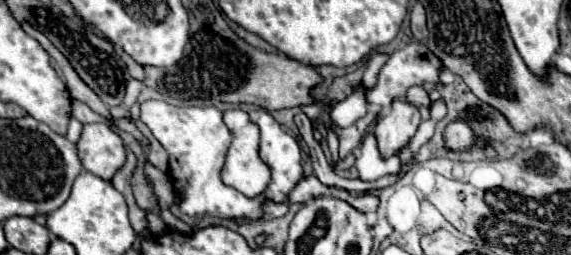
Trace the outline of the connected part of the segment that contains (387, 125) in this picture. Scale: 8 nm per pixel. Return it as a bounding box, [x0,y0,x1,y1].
[375,101,421,159]

